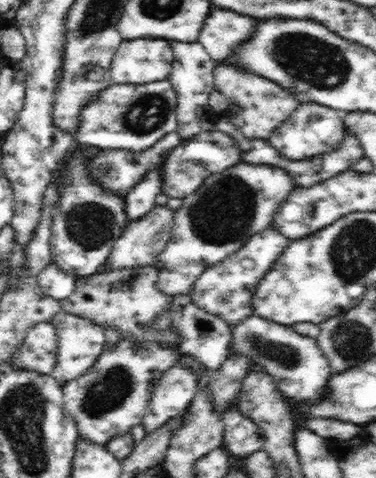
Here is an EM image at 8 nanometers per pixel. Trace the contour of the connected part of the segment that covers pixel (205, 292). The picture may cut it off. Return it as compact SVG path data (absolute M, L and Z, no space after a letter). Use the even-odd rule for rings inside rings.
M272 227L255 233L236 253L207 267L194 282L190 294L190 300L201 309L210 314L221 317L227 324L237 324L243 319L255 315L252 309L254 291L260 281L267 275L267 271L275 265L279 255L290 246L292 241Z

